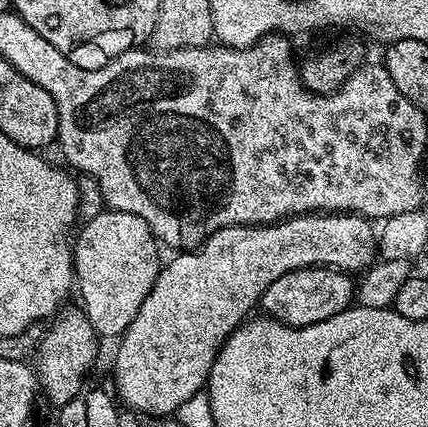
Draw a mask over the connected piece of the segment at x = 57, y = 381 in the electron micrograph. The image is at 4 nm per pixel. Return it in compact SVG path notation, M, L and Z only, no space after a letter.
M77 305L76 307L66 306L53 325L53 328L49 327L44 332L39 350L41 360L35 363L35 370L44 394L46 391L53 398L52 406L59 408L67 405L67 401L76 399L82 394L83 388L86 386L86 384L84 385L85 374L92 369L93 362L97 359L99 336L84 310Z

